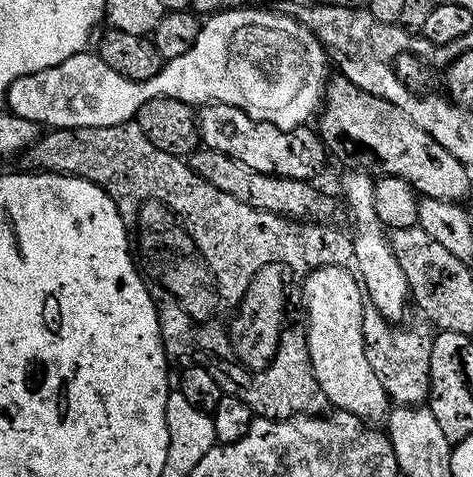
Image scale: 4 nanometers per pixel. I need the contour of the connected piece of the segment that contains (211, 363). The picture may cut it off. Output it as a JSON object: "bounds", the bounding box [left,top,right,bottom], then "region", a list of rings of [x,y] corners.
{"bounds":[28,120,328,417],"region":[[[137,120],[116,123],[112,127],[76,127],[75,129],[50,129],[44,132],[46,134],[39,136],[31,144],[28,150],[30,156],[29,168],[34,171],[43,173],[59,173],[65,177],[79,177],[85,181],[96,183],[116,203],[116,211],[120,211],[120,219],[124,219],[126,228],[126,238],[130,244],[130,257],[134,260],[134,266],[138,268],[138,273],[142,277],[142,282],[146,285],[146,290],[150,293],[152,303],[158,312],[158,326],[162,332],[162,346],[166,349],[166,356],[171,362],[179,366],[199,365],[216,379],[216,383],[222,389],[223,394],[244,399],[248,403],[250,410],[259,417],[297,417],[299,415],[322,415],[327,412],[328,402],[324,391],[321,390],[320,384],[316,381],[316,375],[313,373],[312,363],[308,355],[308,343],[306,342],[306,333],[296,333],[294,343],[282,343],[280,353],[272,365],[252,365],[252,331],[264,331],[264,321],[272,321],[272,317],[292,317],[300,308],[300,303],[284,303],[280,305],[280,281],[270,279],[270,267],[274,265],[272,261],[264,261],[264,253],[274,253],[274,243],[280,241],[280,237],[286,237],[286,225],[278,223],[281,218],[275,213],[265,213],[259,209],[253,209],[248,203],[240,203],[240,199],[232,199],[225,191],[220,191],[220,187],[212,187],[208,179],[200,179],[190,170],[189,164],[181,157],[173,157],[170,153],[160,151],[160,147],[155,147],[140,131]]]}

